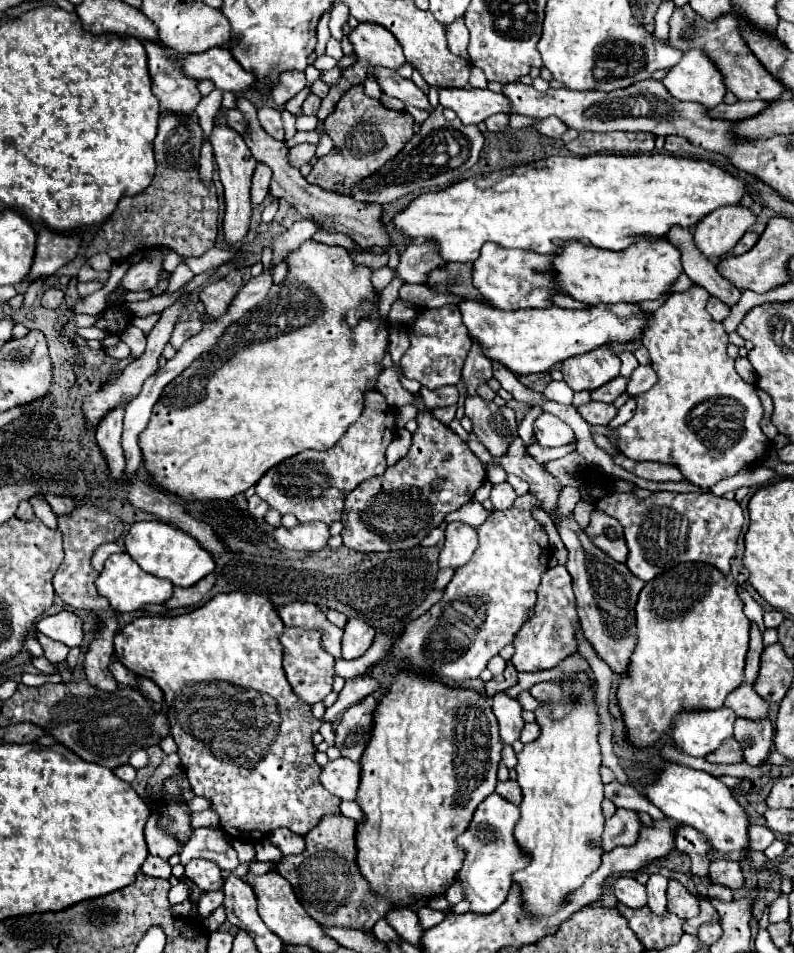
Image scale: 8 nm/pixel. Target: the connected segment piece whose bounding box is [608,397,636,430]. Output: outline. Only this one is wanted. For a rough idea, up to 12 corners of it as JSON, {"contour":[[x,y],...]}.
{"contour":[[634,397],[619,408],[608,424],[616,429],[629,421],[636,409]]}

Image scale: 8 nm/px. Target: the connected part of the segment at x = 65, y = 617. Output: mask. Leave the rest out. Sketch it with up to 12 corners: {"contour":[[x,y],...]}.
{"contour":[[59,611],[37,631],[75,647],[83,641],[83,619]]}

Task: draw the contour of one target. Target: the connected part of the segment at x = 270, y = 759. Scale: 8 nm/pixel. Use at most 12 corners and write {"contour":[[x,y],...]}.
{"contour":[[269,597],[137,617],[117,659],[163,689],[223,831],[307,835],[341,799],[283,673]]}

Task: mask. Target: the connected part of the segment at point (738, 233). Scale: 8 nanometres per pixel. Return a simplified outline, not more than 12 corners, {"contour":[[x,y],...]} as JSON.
{"contour":[[741,203],[711,211],[695,225],[709,259],[729,253],[757,215]]}

